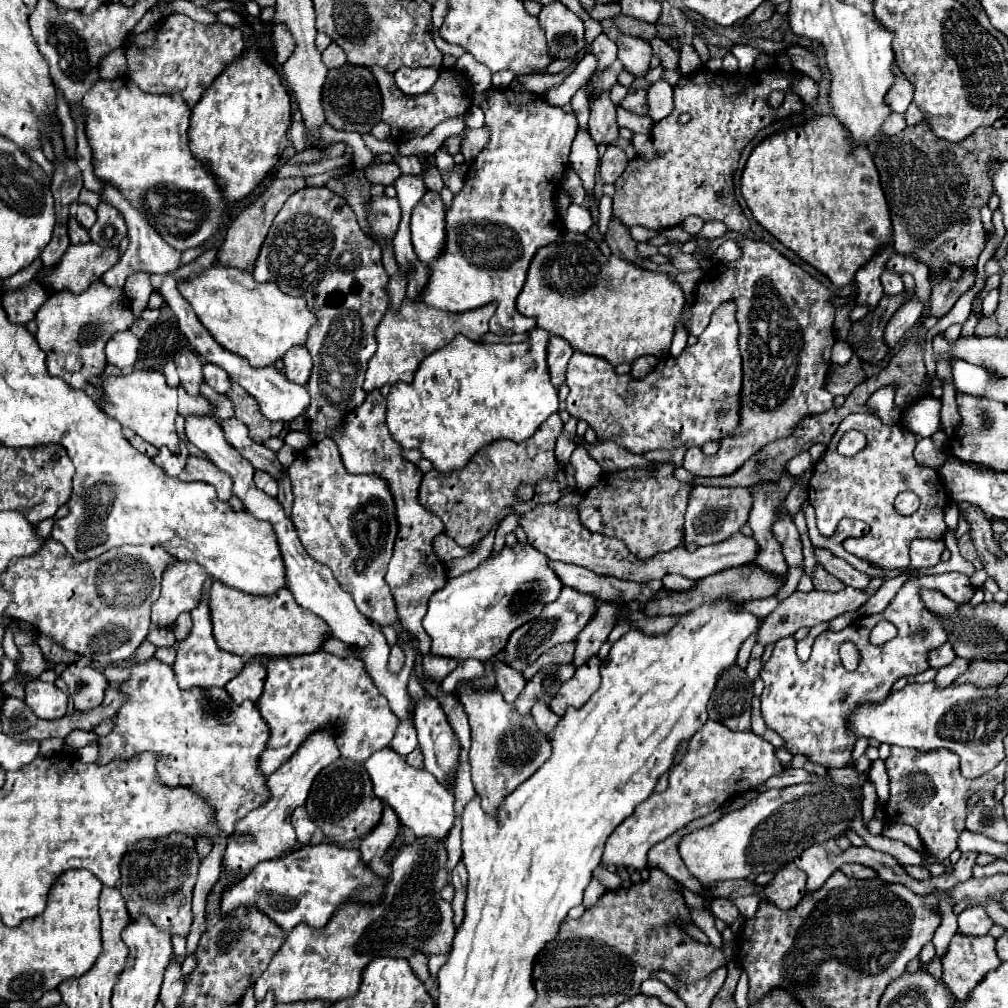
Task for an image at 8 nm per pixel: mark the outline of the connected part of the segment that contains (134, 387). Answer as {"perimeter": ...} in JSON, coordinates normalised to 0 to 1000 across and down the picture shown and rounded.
{"perimeter":[[[131,368],[129,372],[103,374],[103,402],[101,408],[113,414],[119,422],[131,426],[135,432],[143,434],[153,443],[165,441],[169,447],[177,449],[177,432],[175,432],[175,414],[177,414],[177,390],[175,384],[165,380],[163,370],[159,368]]]}

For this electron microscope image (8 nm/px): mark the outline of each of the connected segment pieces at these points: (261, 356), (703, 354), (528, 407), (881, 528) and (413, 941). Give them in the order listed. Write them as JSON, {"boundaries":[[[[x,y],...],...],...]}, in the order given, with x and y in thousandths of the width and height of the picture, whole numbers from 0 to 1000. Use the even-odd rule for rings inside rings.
{"boundaries":[[[[212,261],[200,271],[192,271],[185,275],[179,283],[179,293],[188,301],[198,320],[208,328],[208,332],[226,348],[244,354],[252,364],[272,362],[274,356],[278,356],[288,344],[302,342],[306,326],[313,320],[313,314],[310,314],[310,309],[306,309],[304,299],[300,295],[288,295],[280,291],[274,281],[254,281],[254,277],[236,265],[228,265],[222,261]]],[[[716,301],[688,342],[681,342],[675,354],[663,352],[657,356],[637,378],[623,370],[613,372],[609,362],[597,354],[569,350],[562,380],[565,384],[562,408],[579,416],[597,439],[609,438],[631,451],[651,445],[698,443],[704,438],[716,439],[734,422],[736,352],[732,346],[730,301]]],[[[528,326],[526,328],[526,338],[522,338],[522,340],[472,340],[472,338],[462,336],[460,332],[452,332],[442,344],[431,348],[429,352],[425,352],[421,356],[421,360],[417,360],[415,368],[411,370],[409,380],[396,378],[389,382],[387,392],[385,392],[385,410],[383,410],[383,422],[389,430],[389,434],[401,445],[417,445],[419,451],[423,455],[427,455],[431,465],[435,465],[435,467],[448,467],[448,465],[460,463],[474,445],[482,443],[488,438],[506,436],[506,438],[514,439],[514,438],[524,436],[536,424],[536,420],[540,420],[548,410],[554,408],[554,386],[546,380],[546,370],[544,370],[544,362],[542,362],[542,340],[544,340],[544,330],[540,330],[538,326]]],[[[841,412],[825,438],[821,439],[819,451],[808,461],[806,475],[802,479],[802,497],[810,507],[812,527],[817,533],[825,533],[833,515],[853,515],[863,521],[863,527],[855,533],[841,533],[835,537],[835,543],[841,549],[847,549],[853,555],[875,561],[877,564],[897,564],[903,561],[903,539],[905,535],[935,535],[938,519],[937,519],[937,503],[942,497],[933,473],[927,465],[911,463],[905,447],[909,443],[909,436],[905,428],[899,424],[881,424],[873,420],[867,412]],[[843,428],[855,428],[859,432],[859,443],[847,453],[837,453],[829,447],[833,434]],[[895,487],[907,487],[915,491],[915,499],[909,509],[893,511],[887,503],[887,495]]],[[[419,830],[413,832],[413,838],[399,836],[387,852],[389,868],[381,872],[381,888],[377,896],[361,896],[347,890],[331,904],[333,908],[329,908],[323,920],[292,920],[278,943],[272,945],[266,961],[254,971],[254,991],[262,991],[264,983],[270,981],[274,995],[306,991],[321,991],[331,995],[355,985],[359,963],[371,949],[381,947],[407,951],[411,947],[411,939],[413,945],[421,945],[425,949],[444,945],[448,941],[452,920],[448,916],[448,898],[437,890],[437,884],[446,874],[442,852],[444,846],[438,832]]]]}

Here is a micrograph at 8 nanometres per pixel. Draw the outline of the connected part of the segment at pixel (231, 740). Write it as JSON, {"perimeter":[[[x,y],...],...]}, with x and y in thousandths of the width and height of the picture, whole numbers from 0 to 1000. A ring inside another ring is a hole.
{"perimeter":[[[149,654],[145,658],[137,658],[131,662],[129,672],[121,680],[121,686],[127,689],[127,695],[119,701],[117,711],[113,713],[113,723],[109,729],[97,735],[99,751],[97,757],[109,757],[111,753],[129,753],[141,745],[153,745],[159,749],[157,769],[167,779],[187,779],[192,781],[202,793],[214,801],[214,811],[218,818],[218,826],[228,826],[232,818],[244,811],[248,805],[256,803],[260,797],[268,793],[268,783],[264,779],[264,771],[260,769],[256,755],[264,745],[268,733],[268,721],[260,713],[254,697],[230,697],[228,689],[218,682],[208,684],[179,684],[173,666],[169,660]]]}

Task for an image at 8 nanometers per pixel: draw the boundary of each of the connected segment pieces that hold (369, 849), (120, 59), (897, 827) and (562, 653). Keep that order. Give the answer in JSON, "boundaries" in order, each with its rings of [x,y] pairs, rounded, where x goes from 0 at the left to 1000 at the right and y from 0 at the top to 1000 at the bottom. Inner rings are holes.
{"boundaries":[[[[381,801],[381,807],[379,807],[379,813],[377,816],[371,820],[371,824],[367,824],[359,836],[357,836],[357,848],[359,848],[359,854],[365,858],[367,852],[371,848],[381,848],[383,842],[389,838],[391,830],[395,828],[395,820],[397,820],[397,814],[393,813],[393,809],[389,809],[389,805],[385,805],[385,801]]],[[[123,47],[113,49],[111,53],[105,55],[103,61],[99,61],[99,78],[113,80],[117,76],[123,76],[125,72],[127,72],[127,63],[125,63]]],[[[877,816],[877,824],[875,824],[879,830],[883,832],[891,832],[891,834],[897,834],[899,838],[903,838],[905,842],[909,842],[910,845],[915,844],[915,833],[911,830],[911,826],[901,820],[901,818],[893,818],[893,816]]],[[[558,638],[548,642],[546,646],[542,646],[540,650],[536,650],[536,654],[532,654],[528,660],[524,660],[524,664],[520,664],[520,674],[526,676],[538,662],[548,660],[548,658],[567,658],[567,650],[569,650],[569,638]]]]}

